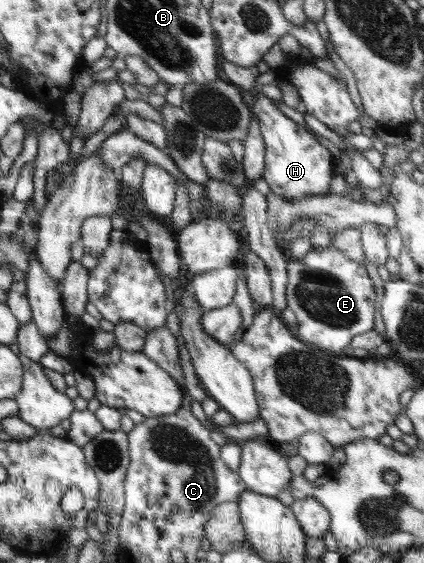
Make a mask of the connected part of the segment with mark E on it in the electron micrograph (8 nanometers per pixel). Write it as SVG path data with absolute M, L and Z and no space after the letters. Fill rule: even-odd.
M313 246L304 258L290 258L287 255L288 281L286 284L286 307L293 310L297 323L294 333L302 341L341 353L355 336L374 331L375 287L363 263L355 262L338 248Z

